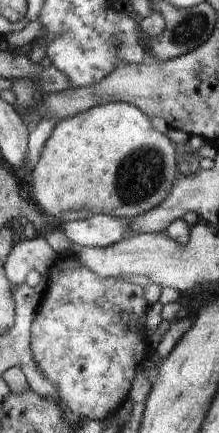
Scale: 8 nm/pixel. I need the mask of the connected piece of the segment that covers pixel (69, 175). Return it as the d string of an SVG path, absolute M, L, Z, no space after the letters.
M128 102L94 106L55 125L38 165L29 175L33 200L49 217L58 221L85 220L98 214L135 218L152 211L170 197L181 174L178 170L180 151L178 145L154 128L139 107Z

